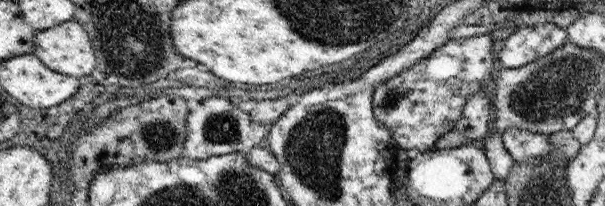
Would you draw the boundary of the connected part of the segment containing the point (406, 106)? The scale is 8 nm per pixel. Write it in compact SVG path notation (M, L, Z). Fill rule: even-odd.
M488 33L449 40L411 69L375 87L371 101L373 116L389 128L400 148L412 153L426 152L435 146L439 137L456 128L467 97L484 87L494 71L493 41Z

